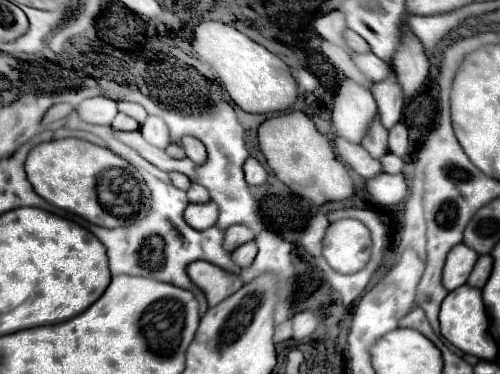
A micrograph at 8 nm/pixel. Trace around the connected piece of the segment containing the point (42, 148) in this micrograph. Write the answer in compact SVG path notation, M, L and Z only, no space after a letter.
M63 138L63 140L43 142L29 152L27 162L25 162L25 172L27 172L31 186L51 206L61 208L61 210L71 212L71 214L77 214L95 226L119 228L119 226L125 226L125 220L115 220L115 216L111 216L107 210L103 210L103 206L99 206L99 198L95 192L97 174L101 174L109 168L121 168L121 170L127 170L131 174L139 174L121 156L113 154L107 148L79 140L79 138Z

